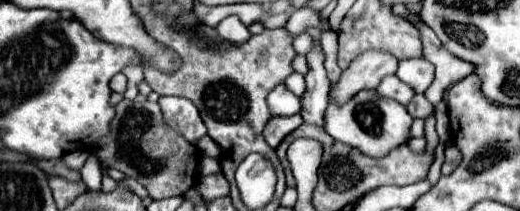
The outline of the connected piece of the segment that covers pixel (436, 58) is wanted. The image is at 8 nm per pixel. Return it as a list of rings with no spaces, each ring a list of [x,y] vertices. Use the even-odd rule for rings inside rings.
[[[417,24],[417,28],[421,30],[421,40],[423,40],[423,56],[425,60],[429,60],[435,66],[435,80],[433,84],[425,90],[427,100],[437,106],[443,100],[443,92],[459,82],[461,78],[469,76],[475,72],[475,68],[471,66],[471,62],[463,62],[461,58],[455,58],[435,36],[435,32],[425,26],[425,24]]]

